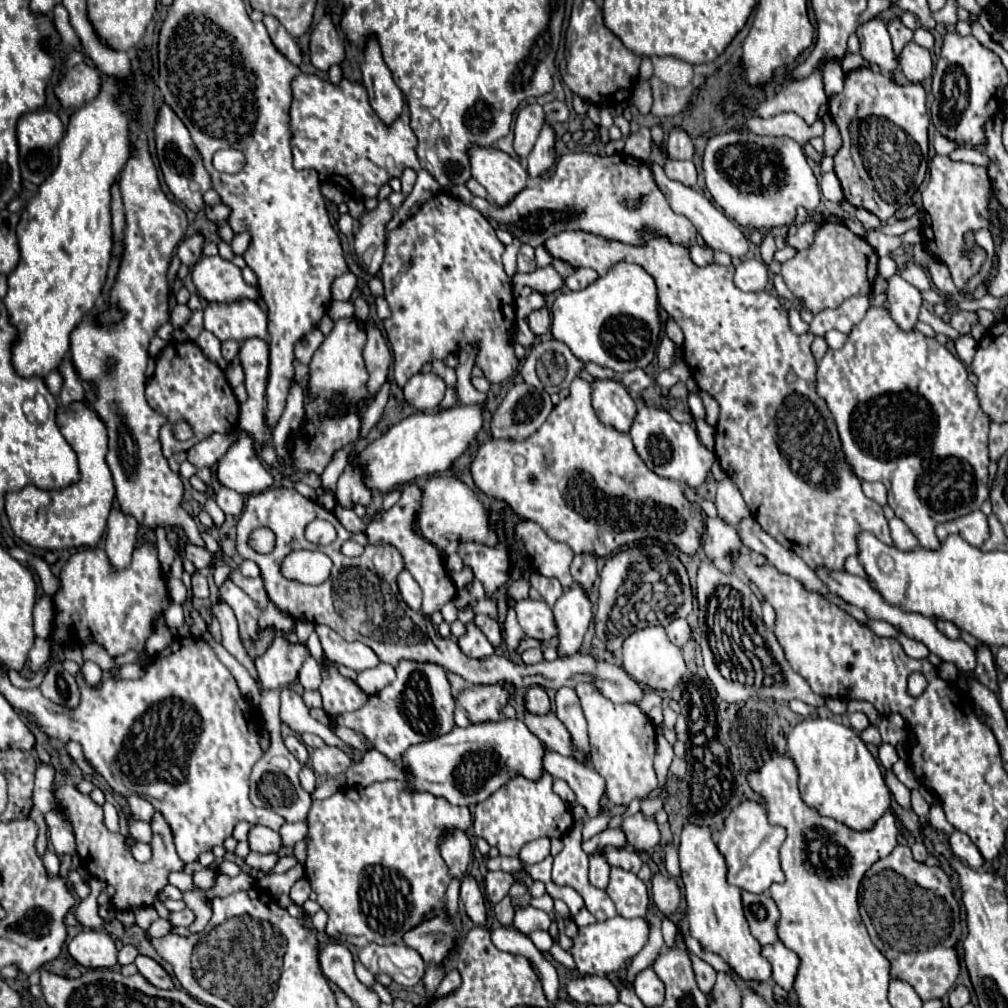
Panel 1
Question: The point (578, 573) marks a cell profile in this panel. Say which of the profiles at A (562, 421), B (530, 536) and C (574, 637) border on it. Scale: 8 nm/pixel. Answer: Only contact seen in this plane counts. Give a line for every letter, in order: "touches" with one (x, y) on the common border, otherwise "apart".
A: touches (590, 554)
B: touches (570, 572)
C: touches (583, 587)

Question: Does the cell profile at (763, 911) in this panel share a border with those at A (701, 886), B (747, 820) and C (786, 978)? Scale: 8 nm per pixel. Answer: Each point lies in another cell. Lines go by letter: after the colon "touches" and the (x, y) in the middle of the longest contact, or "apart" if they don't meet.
A: touches (747, 922)
B: touches (754, 892)
C: touches (770, 943)

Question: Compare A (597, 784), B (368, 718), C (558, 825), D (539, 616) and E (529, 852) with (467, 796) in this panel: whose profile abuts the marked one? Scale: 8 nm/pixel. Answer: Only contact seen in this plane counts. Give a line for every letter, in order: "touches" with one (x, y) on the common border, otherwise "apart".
A: touches (542, 759)
B: touches (425, 742)
C: touches (506, 782)
D: apart
E: apart

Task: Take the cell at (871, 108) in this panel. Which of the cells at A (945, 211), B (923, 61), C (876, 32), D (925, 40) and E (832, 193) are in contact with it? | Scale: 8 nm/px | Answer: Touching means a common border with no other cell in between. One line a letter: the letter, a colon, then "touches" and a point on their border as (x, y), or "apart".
A: touches (927, 172)
B: touches (916, 83)
C: touches (883, 73)
D: apart
E: touches (840, 184)

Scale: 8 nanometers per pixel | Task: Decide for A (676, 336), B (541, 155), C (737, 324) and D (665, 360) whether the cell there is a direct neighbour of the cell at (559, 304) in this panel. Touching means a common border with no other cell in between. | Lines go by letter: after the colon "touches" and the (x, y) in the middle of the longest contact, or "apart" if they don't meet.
A: touches (662, 326)
B: apart
C: touches (644, 270)
D: touches (658, 344)

